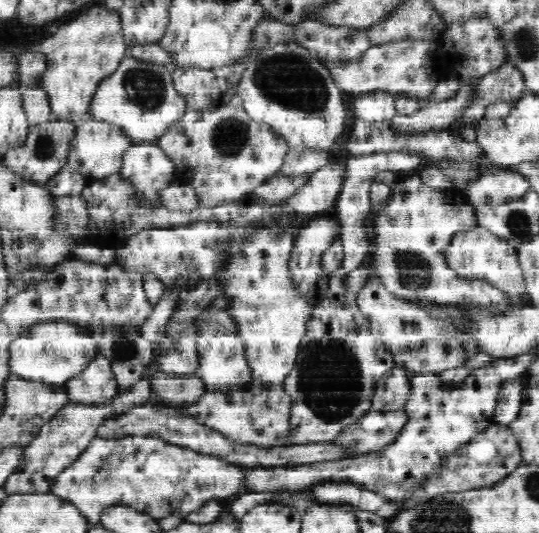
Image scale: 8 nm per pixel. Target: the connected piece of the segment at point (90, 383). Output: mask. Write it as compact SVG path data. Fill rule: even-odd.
M97 353L82 373L63 385L71 404L104 405L118 394L110 360Z

